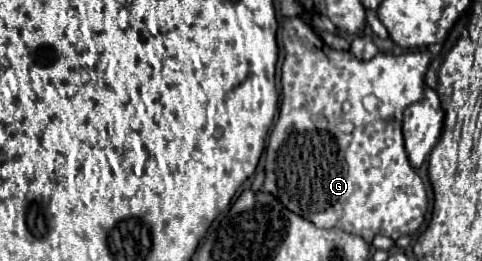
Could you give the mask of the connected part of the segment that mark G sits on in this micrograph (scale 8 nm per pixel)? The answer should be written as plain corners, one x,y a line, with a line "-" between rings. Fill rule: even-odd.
299,17
283,21
283,47
283,103
267,145
263,191
279,199
285,209
309,219
317,227
339,227
363,237
367,243
371,243
375,235
385,235
395,241
403,235
417,233
425,219
427,195
423,181
405,155
401,119
405,107
423,97
425,71
431,55
427,51
405,53
399,57
377,53
371,61
357,61
349,51
329,49
-
367,95
375,95
379,99
379,109
373,113
363,105
-
343,101
351,101
351,111
341,117
-
341,121
351,121
355,125
353,131
343,133
337,127

